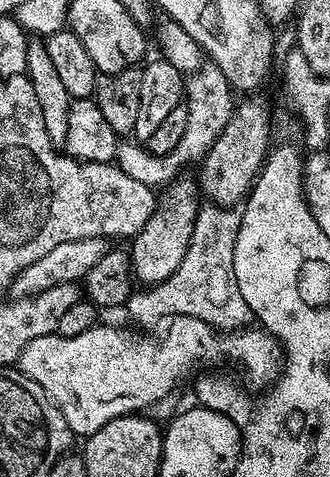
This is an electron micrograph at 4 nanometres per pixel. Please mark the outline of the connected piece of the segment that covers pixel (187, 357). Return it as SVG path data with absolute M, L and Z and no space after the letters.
M173 316L167 322L168 330L164 338L159 341L156 337L143 337L140 333L131 333L128 329L115 329L112 325L97 323L92 329L84 331L82 335L69 338L59 333L42 335L38 339L30 339L20 353L18 368L25 373L62 411L66 423L72 427L77 438L86 439L98 427L106 427L110 419L126 417L137 411L144 411L163 397L173 396L180 385L203 361L216 365L219 361L233 361L240 365L244 377L253 385L256 391L264 391L275 382L284 367L284 350L276 336L263 327L243 327L231 331L217 331L211 324L202 319L192 317Z

